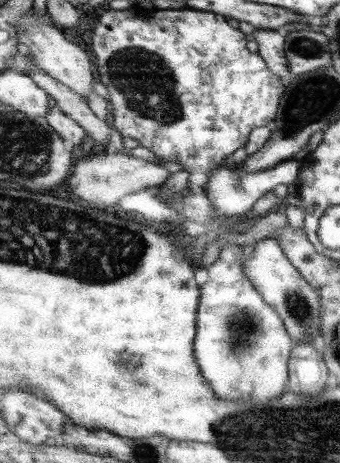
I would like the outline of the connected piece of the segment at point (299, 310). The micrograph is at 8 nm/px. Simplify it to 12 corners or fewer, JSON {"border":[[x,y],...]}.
{"border":[[277,238],[245,272],[297,344],[323,336],[322,296]]}

